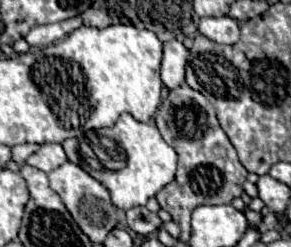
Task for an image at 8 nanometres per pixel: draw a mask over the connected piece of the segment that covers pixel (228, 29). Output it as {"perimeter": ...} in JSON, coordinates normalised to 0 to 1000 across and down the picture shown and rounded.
{"perimeter":[[[708,69],[687,85],[687,134],[763,182],[797,182],[825,158],[825,109],[797,69]]]}

